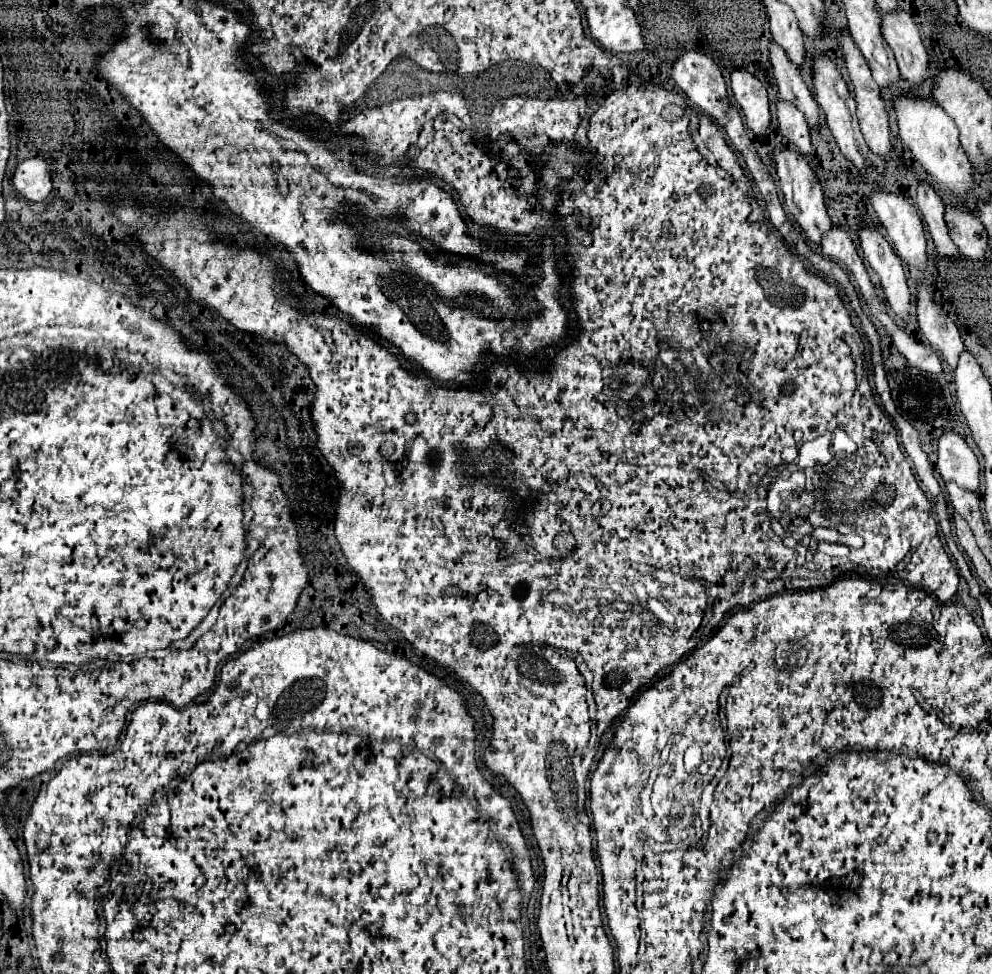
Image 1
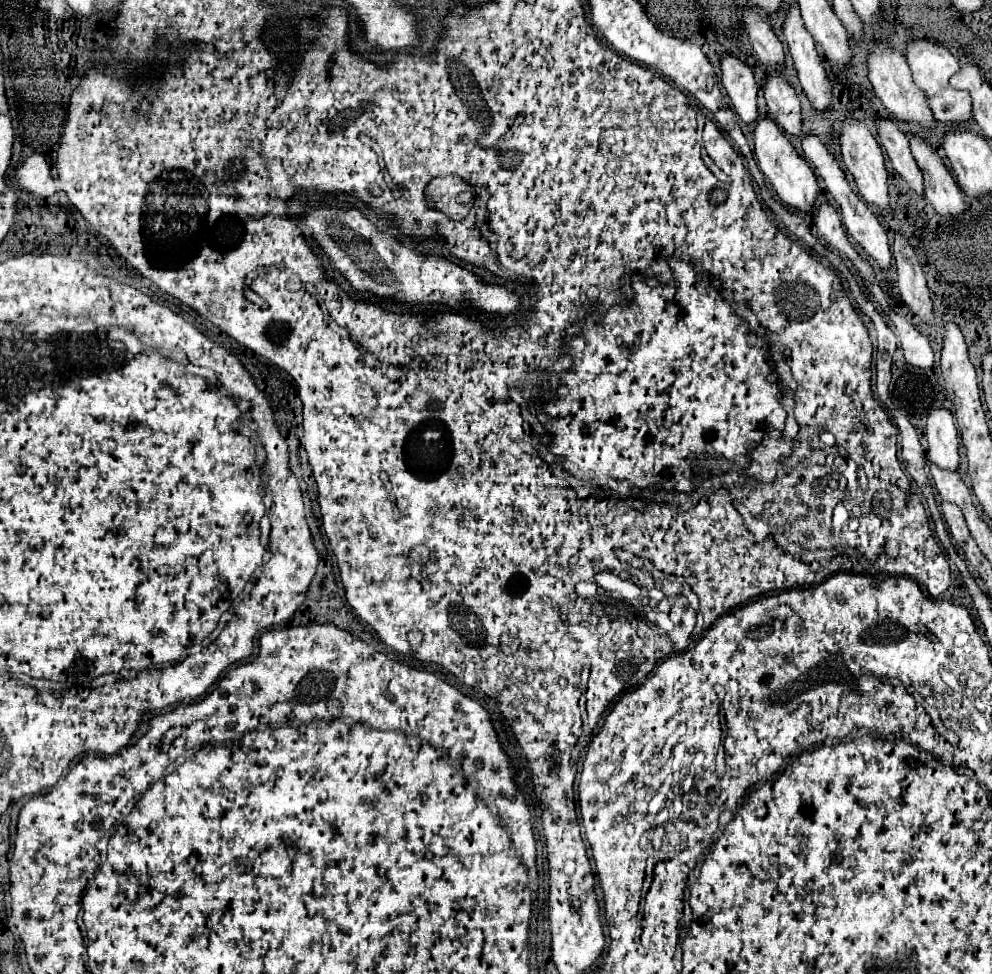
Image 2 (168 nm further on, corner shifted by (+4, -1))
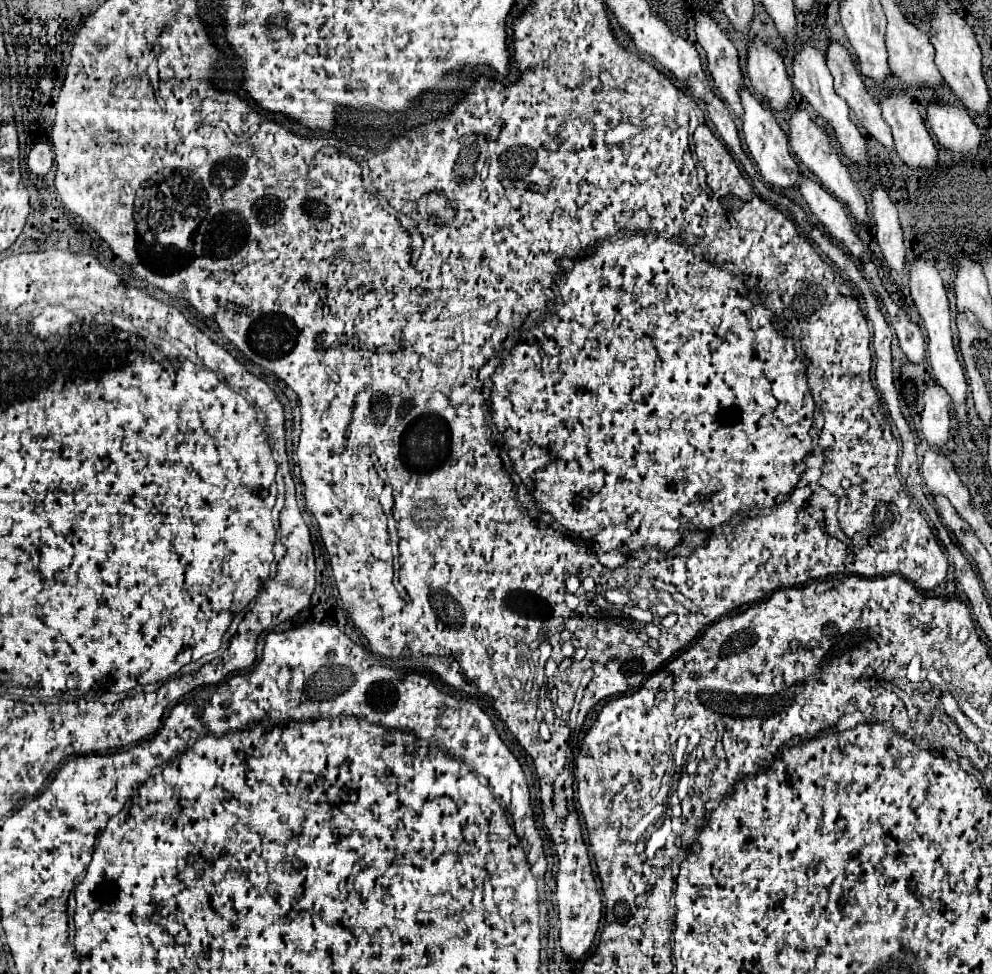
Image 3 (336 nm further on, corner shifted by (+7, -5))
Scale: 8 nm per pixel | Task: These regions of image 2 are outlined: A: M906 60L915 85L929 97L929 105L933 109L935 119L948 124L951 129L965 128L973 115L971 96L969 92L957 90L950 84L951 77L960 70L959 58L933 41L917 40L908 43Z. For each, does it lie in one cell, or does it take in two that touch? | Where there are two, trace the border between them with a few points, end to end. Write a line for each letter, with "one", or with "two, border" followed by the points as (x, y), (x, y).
A: one

